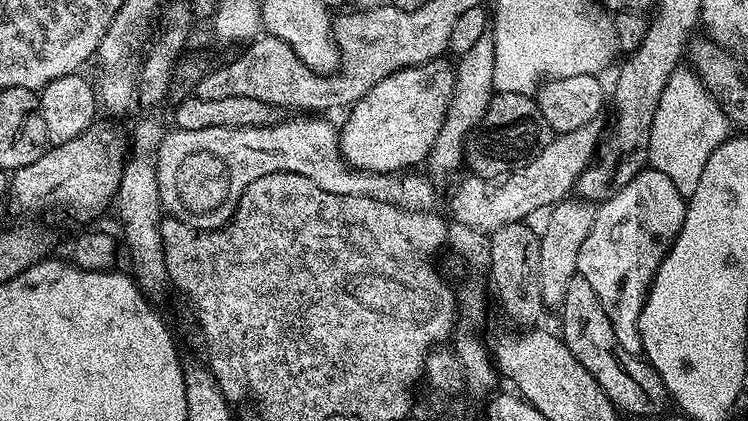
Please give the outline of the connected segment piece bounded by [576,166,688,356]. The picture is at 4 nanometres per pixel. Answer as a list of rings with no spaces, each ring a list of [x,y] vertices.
[[[649,166],[597,207],[594,226],[590,226],[590,234],[586,234],[586,242],[582,242],[578,250],[577,273],[586,278],[586,282],[590,282],[590,290],[594,290],[598,302],[602,302],[602,310],[606,310],[606,318],[610,318],[610,326],[614,326],[614,334],[626,354],[641,355],[638,334],[640,311],[648,296],[648,289],[652,287],[658,266],[682,230],[687,209],[685,196],[670,182],[670,178]]]

